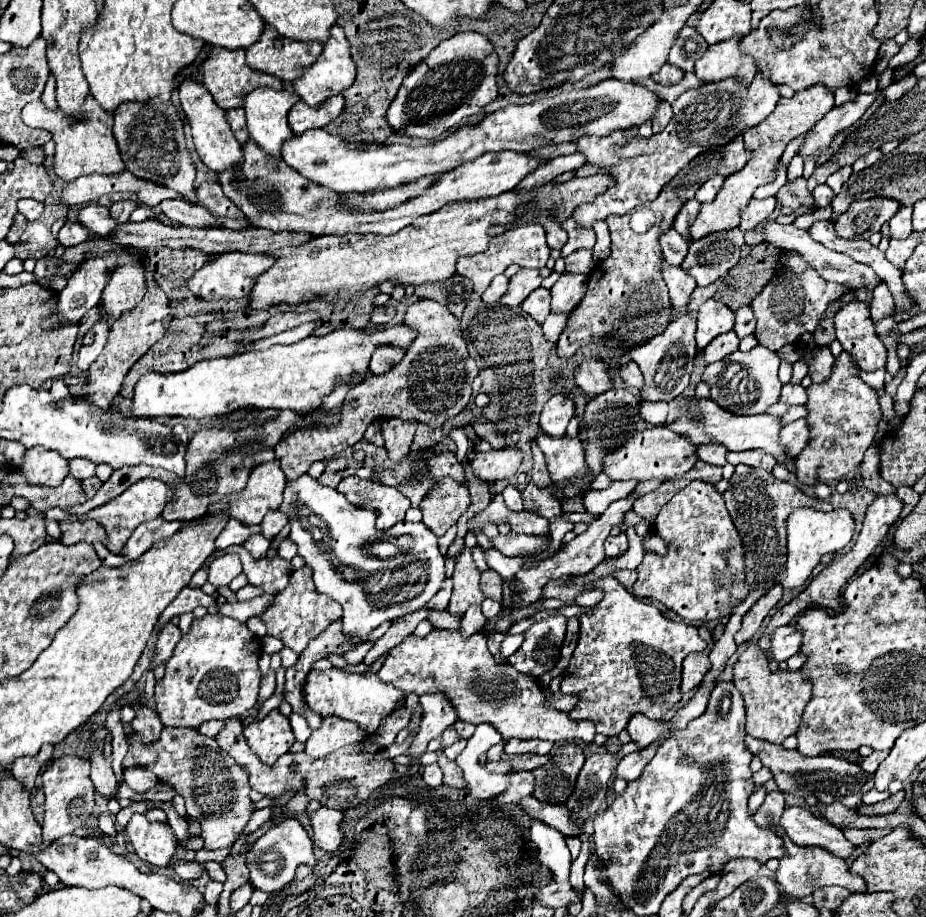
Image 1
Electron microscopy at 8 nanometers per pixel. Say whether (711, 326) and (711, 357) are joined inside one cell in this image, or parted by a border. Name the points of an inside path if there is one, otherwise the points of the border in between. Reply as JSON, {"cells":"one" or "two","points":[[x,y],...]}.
{"cells":"two","points":[[704,350],[714,339],[716,339],[716,337],[719,337],[724,333],[729,333],[733,330]]}

